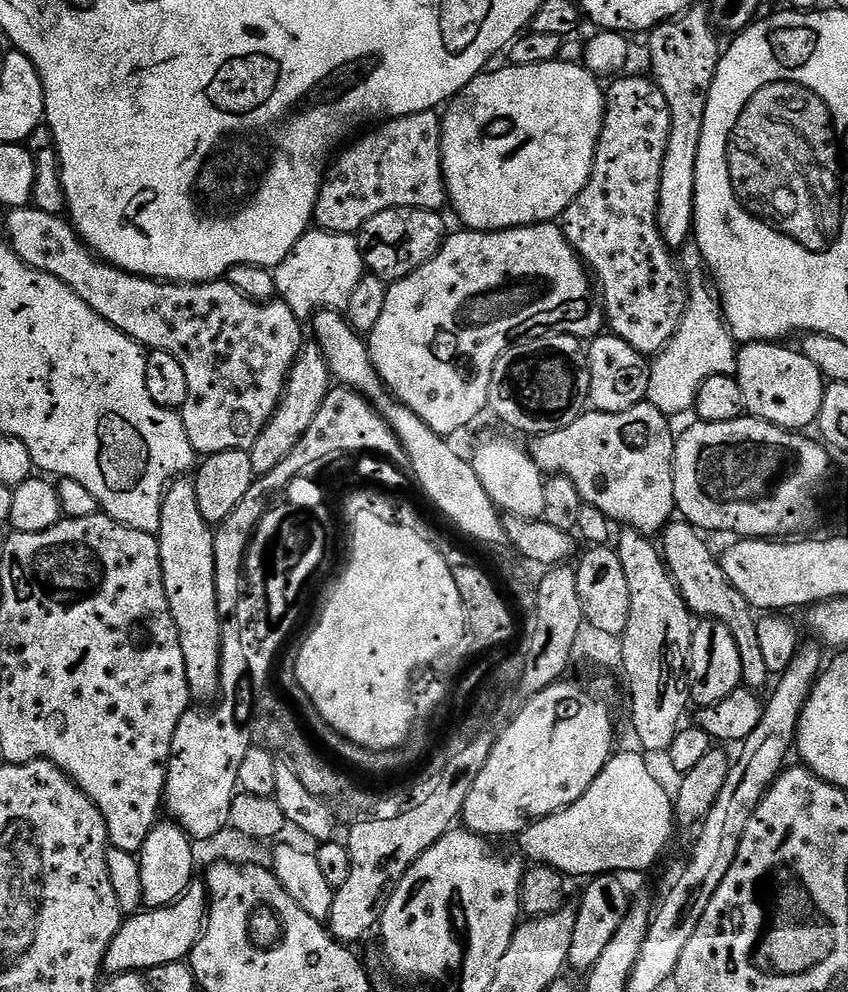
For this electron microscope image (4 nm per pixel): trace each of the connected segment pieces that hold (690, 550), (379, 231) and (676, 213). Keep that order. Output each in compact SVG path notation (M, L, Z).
M687 522L676 523L669 523L662 533L664 563L667 564L668 572L676 582L676 588L693 614L705 620L722 622L730 630L730 634L734 634L734 642L738 644L738 655L742 658L743 687L753 690L761 690L760 688L764 687L767 689L770 673L758 643L757 613L752 605L746 602L746 598L738 594L730 578L726 578L717 553L714 554L708 549L707 542L703 540L705 537Z
M391 208L374 214L358 233L364 267L378 279L391 282L410 275L418 266L422 266L444 244L444 220L440 212L427 212L421 208Z
M693 3L683 16L667 20L647 33L648 64L652 67L651 79L666 97L670 106L670 138L666 146L666 158L662 158L662 178L658 182L658 230L666 247L679 250L687 240L693 239L694 202L696 201L696 171L698 170L698 146L702 146L702 122L706 118L706 102L710 98L710 86L720 65L722 44L716 41L717 29L707 3Z

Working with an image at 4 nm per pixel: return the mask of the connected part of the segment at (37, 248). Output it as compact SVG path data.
M35 206L14 208L7 215L8 221L4 224L5 230L8 231L6 240L14 250L14 254L18 254L18 258L22 263L29 264L34 270L45 272L62 282L66 282L66 286L70 286L70 290L74 290L74 294L78 294L78 298L82 298L82 302L86 302L86 306L90 306L99 316L106 318L106 322L110 322L110 326L114 326L122 334L126 334L145 349L166 350L166 354L174 354L174 359L179 362L183 372L186 373L186 402L182 409L186 438L190 438L190 446L194 446L194 450L201 457L207 458L214 454L229 452L232 448L247 450L254 446L254 442L258 442L258 434L262 434L262 430L270 422L270 418L282 398L284 384L288 380L292 363L298 358L301 348L306 343L306 337L304 337L304 332L306 336L305 325L300 318L295 316L290 306L284 304L283 300L279 298L270 300L267 304L259 304L257 300L246 298L238 290L234 290L234 286L230 286L227 279L224 278L210 280L206 284L173 284L163 280L149 280L146 276L135 276L133 272L124 272L120 268L115 268L112 264L104 263L99 256L93 254L88 249L88 245L76 233L76 229L63 215L51 216L42 210L38 210Z

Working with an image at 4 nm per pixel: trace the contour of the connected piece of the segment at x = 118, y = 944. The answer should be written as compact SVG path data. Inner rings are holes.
M193 882L184 892L181 900L176 900L165 908L150 908L129 915L121 923L114 942L104 955L104 972L108 974L144 974L154 966L166 966L166 962L178 962L191 957L192 947L204 934L204 925L208 922L208 890L203 883Z

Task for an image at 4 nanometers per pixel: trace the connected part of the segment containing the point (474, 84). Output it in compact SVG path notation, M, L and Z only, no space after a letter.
M554 59L538 66L503 67L497 72L485 70L479 76L475 76L453 100L448 101L443 109L440 122L442 170L444 171L444 189L448 191L448 204L456 211L457 218L464 223L461 225L473 232L501 232L503 228L525 228L528 224L547 224L559 221L570 206L570 202L574 202L574 198L578 198L578 194L582 194L582 190L590 178L598 138L602 134L606 92L601 81L593 76L583 63L567 64Z

